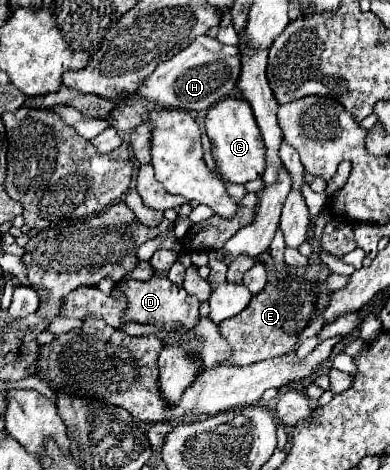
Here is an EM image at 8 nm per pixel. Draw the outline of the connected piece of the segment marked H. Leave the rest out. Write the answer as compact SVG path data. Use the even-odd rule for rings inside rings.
M199 36L191 46L175 54L171 60L161 62L157 70L141 84L137 98L147 98L165 108L183 110L207 110L221 98L229 96L237 88L237 78L241 74L241 56L237 46L225 46L215 38Z

